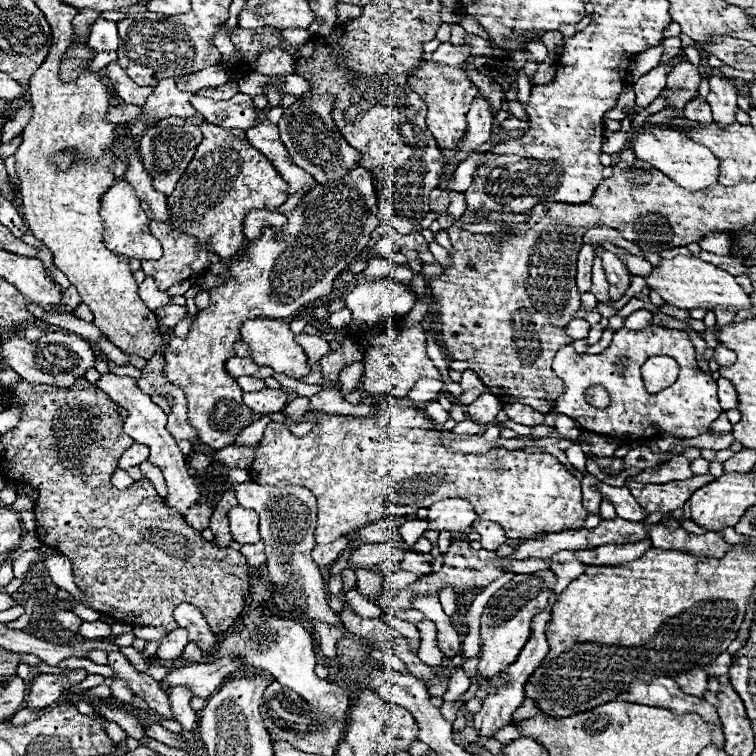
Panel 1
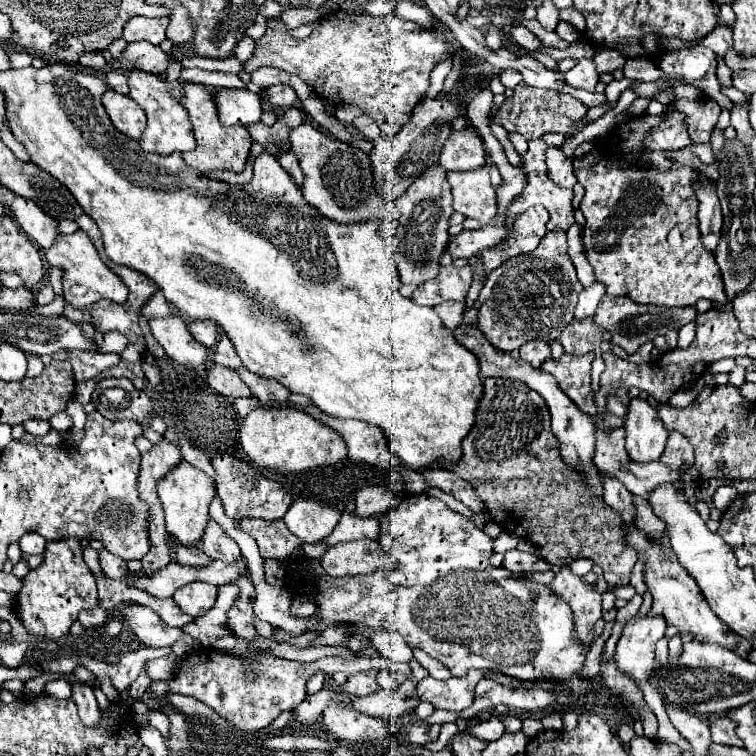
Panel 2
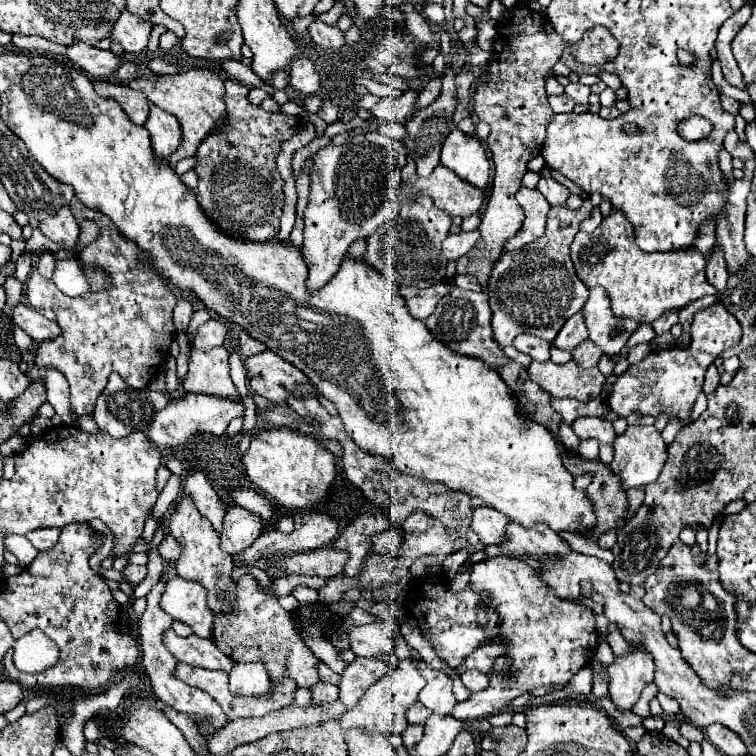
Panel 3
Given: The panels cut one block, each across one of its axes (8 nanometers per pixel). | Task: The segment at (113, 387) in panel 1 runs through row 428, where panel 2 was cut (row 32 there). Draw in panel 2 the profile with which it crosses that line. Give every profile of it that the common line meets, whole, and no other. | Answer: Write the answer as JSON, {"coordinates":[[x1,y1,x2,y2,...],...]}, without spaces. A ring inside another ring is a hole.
{"coordinates":[[132,18,126,24,124,30,124,40,126,42,140,42,148,40,150,44,160,44,166,38,166,28,168,28,168,18]]}

